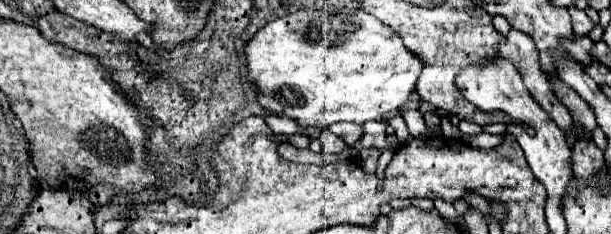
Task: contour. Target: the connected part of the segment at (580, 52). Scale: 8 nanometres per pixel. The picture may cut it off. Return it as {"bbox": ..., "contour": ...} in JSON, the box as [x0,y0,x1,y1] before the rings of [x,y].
{"bbox":[566,37,594,65],"contour":[[[576,37],[572,43],[566,43],[566,50],[570,51],[584,65],[592,65],[594,63],[594,57],[590,55],[592,47],[594,47],[594,43],[592,43],[590,37],[582,37],[582,39]]]}

